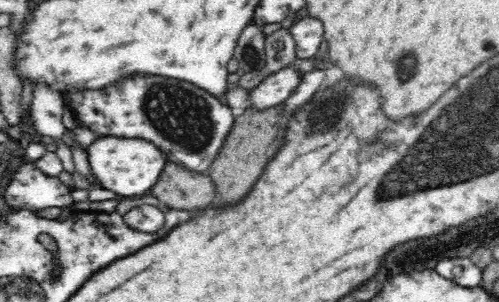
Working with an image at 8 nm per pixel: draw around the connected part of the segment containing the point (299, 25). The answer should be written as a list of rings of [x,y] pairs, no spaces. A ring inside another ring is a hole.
[[[305,17],[294,22],[289,32],[295,41],[295,54],[298,59],[309,59],[322,45],[322,23]]]

